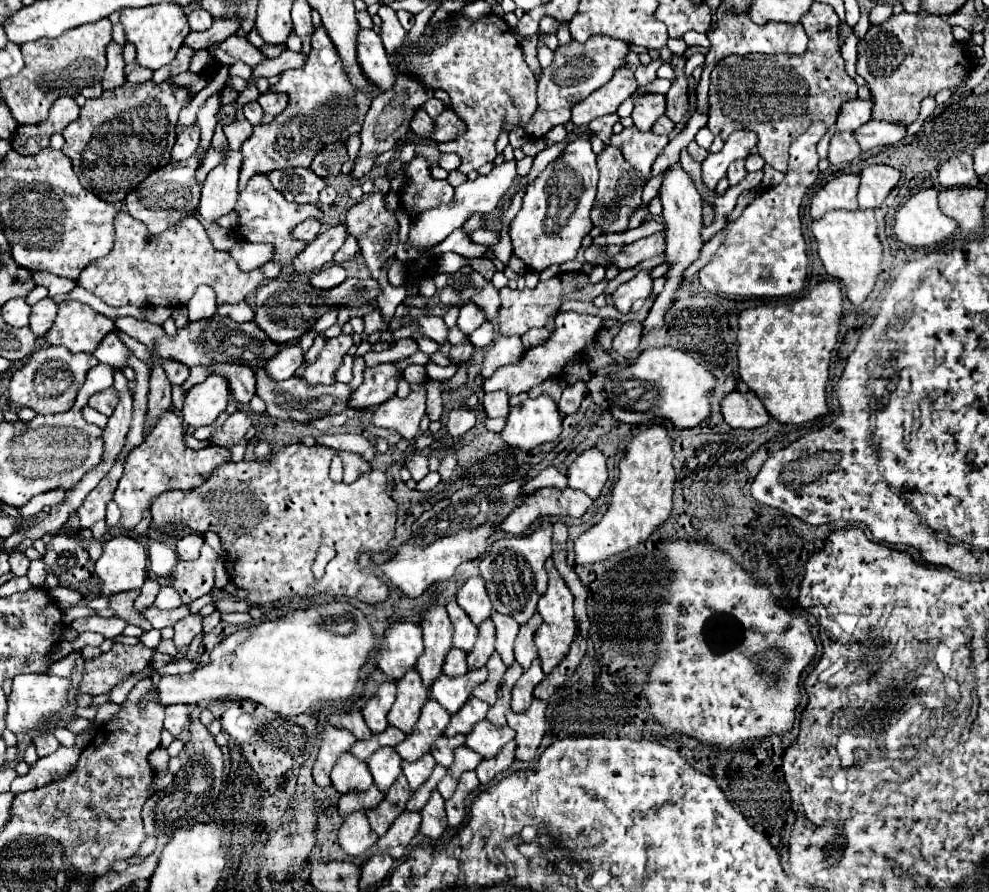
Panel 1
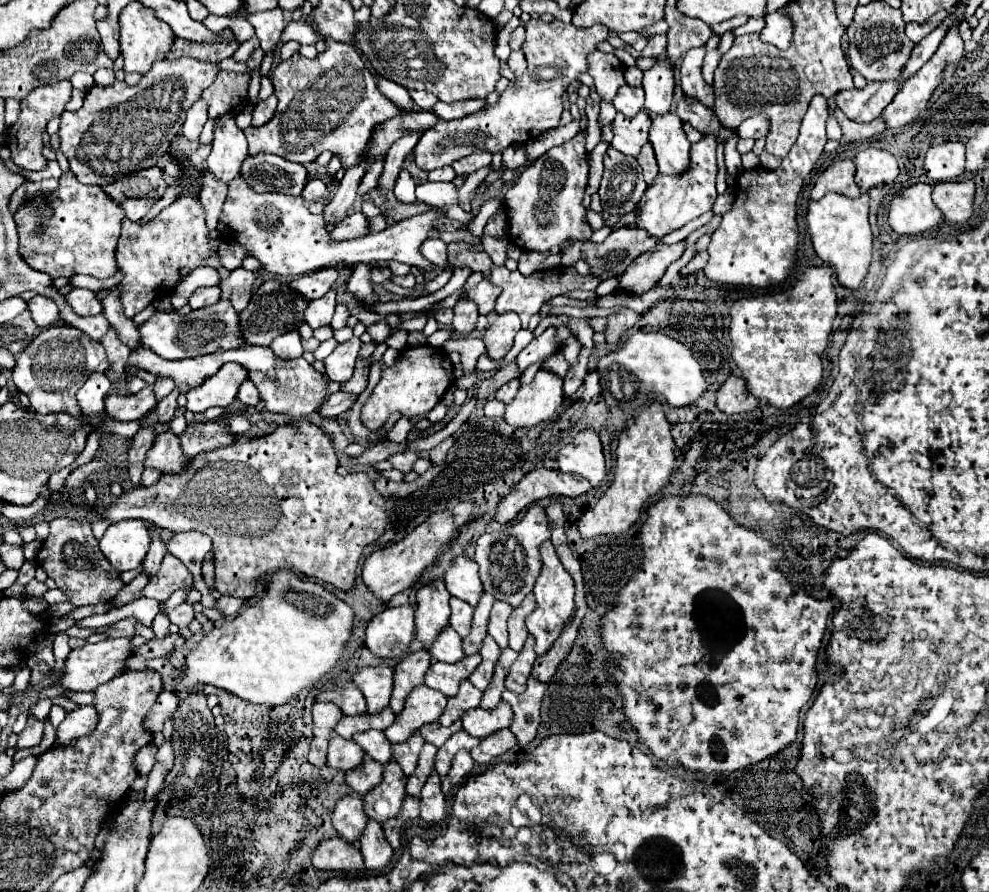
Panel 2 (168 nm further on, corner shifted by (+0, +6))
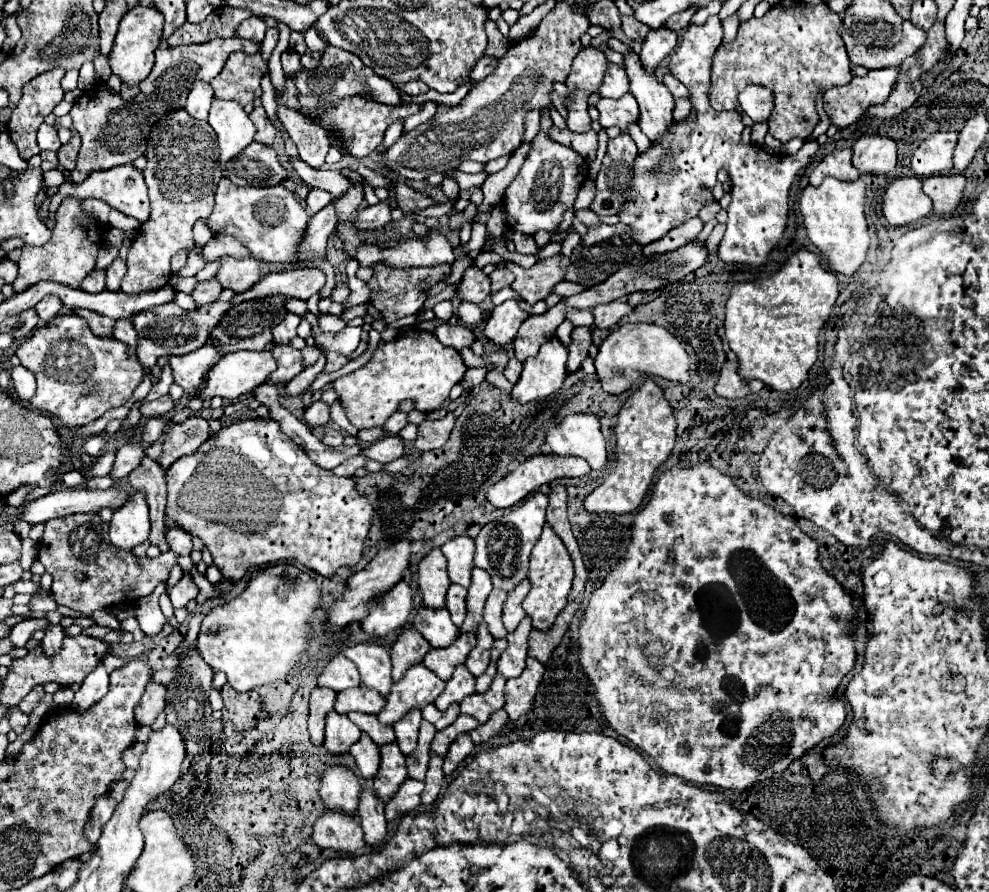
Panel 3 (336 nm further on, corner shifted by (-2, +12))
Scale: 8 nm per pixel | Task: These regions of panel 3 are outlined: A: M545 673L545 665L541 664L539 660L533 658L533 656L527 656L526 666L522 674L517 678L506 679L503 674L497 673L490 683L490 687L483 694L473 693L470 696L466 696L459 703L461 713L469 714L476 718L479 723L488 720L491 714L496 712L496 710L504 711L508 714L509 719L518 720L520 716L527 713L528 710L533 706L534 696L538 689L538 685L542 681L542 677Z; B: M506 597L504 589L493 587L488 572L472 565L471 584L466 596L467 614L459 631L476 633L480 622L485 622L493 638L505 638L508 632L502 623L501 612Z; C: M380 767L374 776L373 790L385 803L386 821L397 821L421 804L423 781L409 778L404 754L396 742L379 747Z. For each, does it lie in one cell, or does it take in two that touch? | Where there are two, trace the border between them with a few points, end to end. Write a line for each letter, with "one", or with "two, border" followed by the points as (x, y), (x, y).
A: two, border (507, 679), (504, 682), (504, 707)
B: two, border (492, 586), (483, 604), (483, 621)
C: two, border (408, 776), (396, 790), (386, 803)

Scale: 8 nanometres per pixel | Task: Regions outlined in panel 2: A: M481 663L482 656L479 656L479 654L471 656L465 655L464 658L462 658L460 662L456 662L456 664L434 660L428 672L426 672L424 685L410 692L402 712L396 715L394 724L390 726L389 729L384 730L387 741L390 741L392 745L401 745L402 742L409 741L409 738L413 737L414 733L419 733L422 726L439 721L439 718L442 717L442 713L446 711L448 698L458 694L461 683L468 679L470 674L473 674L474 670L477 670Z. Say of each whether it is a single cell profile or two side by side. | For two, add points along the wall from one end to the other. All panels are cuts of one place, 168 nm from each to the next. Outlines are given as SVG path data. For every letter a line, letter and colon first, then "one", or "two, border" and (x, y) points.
A: two, border (424, 685), (428, 685), (448, 697)

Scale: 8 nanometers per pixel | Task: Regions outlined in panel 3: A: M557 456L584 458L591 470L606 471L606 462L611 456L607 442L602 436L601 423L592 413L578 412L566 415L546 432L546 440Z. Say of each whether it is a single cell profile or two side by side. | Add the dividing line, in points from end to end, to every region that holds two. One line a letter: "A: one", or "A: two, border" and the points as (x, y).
A: one

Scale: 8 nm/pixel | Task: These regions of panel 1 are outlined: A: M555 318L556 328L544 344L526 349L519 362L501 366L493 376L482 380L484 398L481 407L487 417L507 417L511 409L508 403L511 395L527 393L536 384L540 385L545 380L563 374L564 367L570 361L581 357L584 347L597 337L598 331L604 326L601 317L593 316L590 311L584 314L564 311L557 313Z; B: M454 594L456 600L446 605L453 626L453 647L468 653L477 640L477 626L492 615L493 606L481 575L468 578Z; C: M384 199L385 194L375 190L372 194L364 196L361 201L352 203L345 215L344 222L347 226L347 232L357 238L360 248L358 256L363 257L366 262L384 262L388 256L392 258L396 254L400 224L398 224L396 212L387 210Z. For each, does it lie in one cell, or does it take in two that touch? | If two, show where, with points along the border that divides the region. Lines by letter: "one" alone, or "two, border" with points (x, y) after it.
A: two, border (484, 393), (504, 390), (511, 394)
B: two, border (456, 601), (466, 614), (476, 627)
C: one

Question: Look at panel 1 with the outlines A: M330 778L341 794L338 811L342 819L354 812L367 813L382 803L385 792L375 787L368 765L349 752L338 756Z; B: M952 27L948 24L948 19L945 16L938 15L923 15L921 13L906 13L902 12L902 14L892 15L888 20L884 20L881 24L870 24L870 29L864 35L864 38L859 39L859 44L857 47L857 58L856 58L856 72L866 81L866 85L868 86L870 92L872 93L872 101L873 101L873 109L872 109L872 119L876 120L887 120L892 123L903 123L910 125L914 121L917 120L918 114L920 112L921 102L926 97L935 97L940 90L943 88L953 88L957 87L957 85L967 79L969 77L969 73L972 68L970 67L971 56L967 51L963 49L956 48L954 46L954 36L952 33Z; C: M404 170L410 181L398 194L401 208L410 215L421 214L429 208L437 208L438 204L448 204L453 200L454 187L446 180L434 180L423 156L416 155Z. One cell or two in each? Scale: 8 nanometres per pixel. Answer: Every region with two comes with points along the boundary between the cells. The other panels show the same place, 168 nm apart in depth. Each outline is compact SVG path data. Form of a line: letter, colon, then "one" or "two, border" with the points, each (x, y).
A: two, border (373, 784), (364, 790), (353, 790), (341, 794)
B: one
C: one

